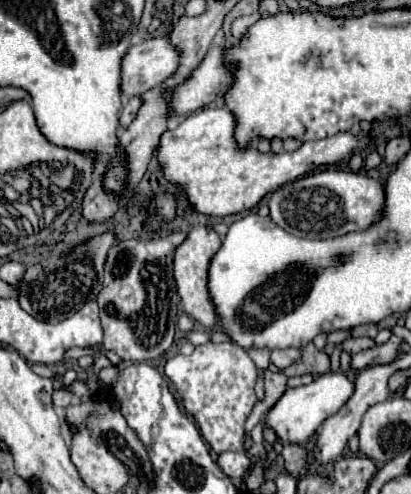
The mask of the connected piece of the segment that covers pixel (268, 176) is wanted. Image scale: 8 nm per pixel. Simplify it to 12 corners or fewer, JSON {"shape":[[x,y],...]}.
{"shape":[[214,107],[164,131],[164,179],[198,213],[254,209],[370,137],[338,133],[292,153],[238,151]]}

